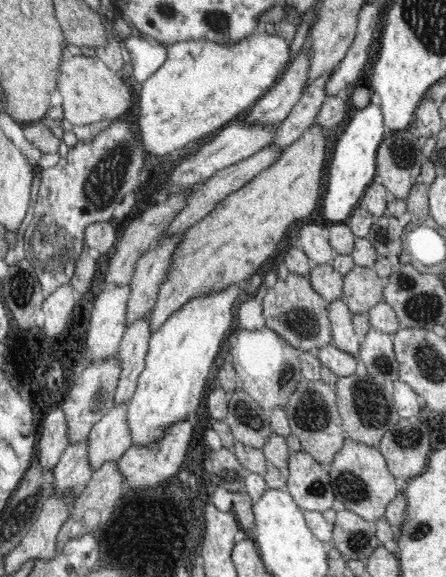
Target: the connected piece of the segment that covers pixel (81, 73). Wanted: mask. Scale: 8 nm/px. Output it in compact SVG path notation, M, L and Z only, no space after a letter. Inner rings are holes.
M65 55L60 62L58 89L64 100L64 119L73 126L86 126L111 120L114 122L128 112L132 104L130 88L116 73L96 56Z

